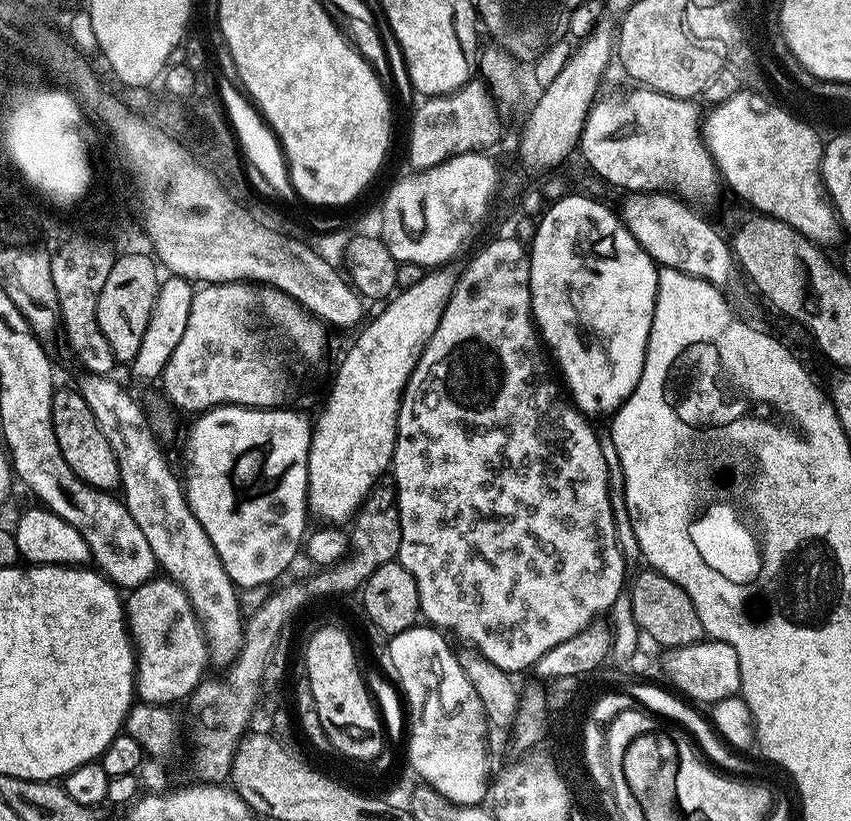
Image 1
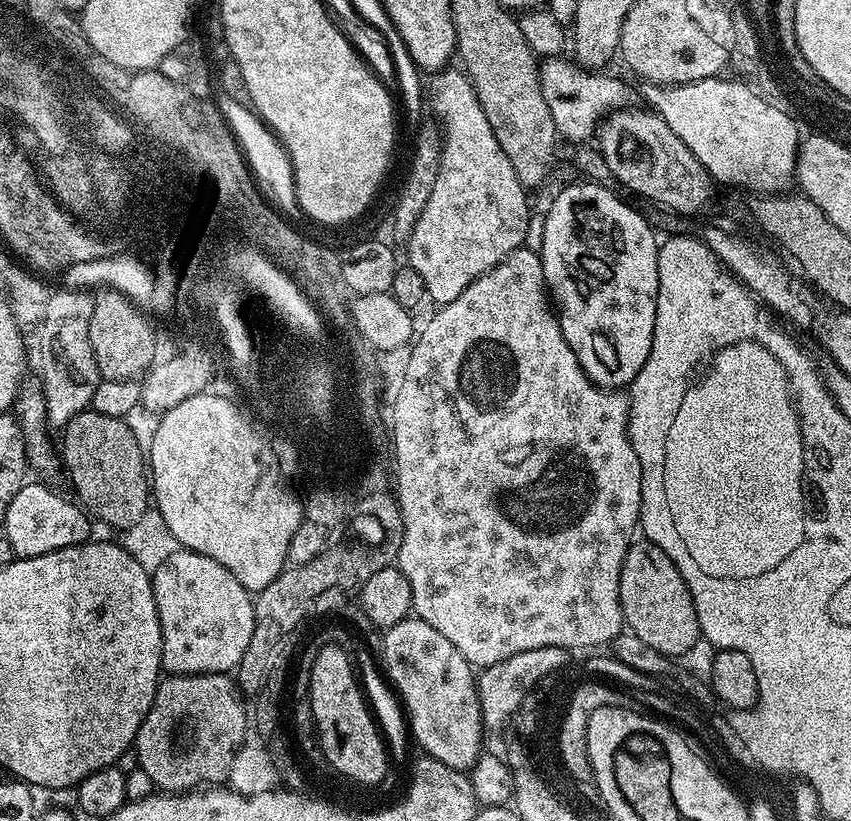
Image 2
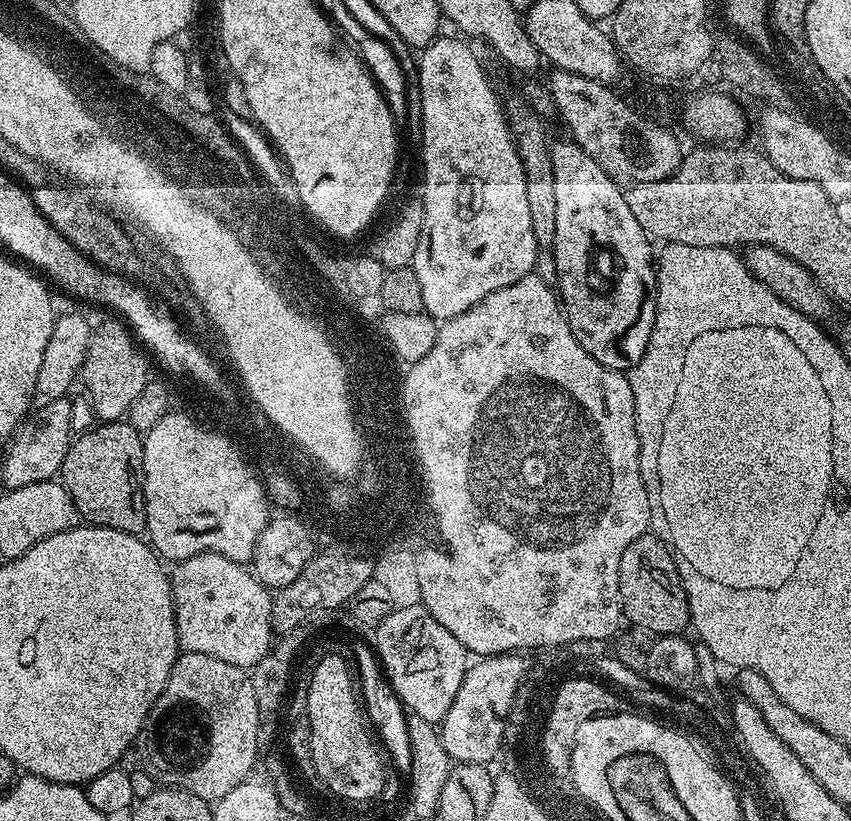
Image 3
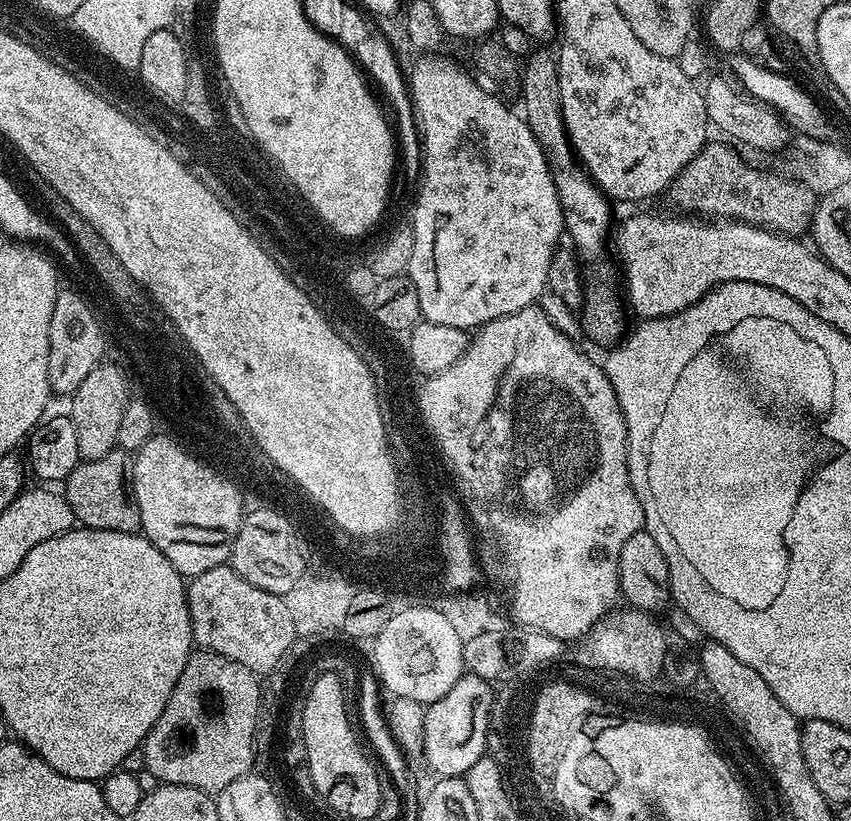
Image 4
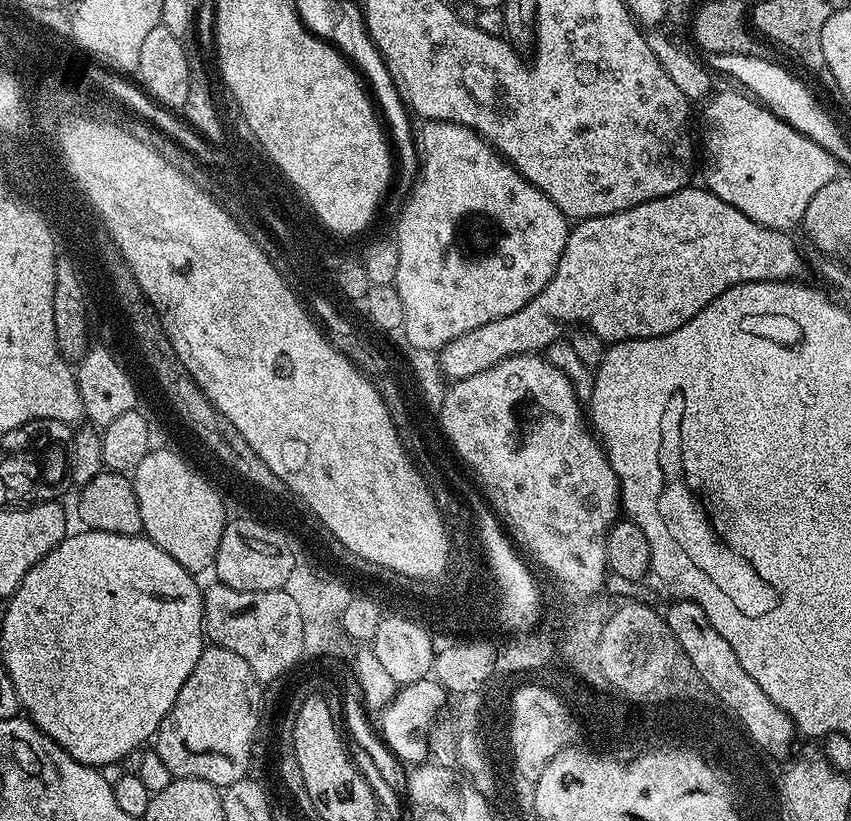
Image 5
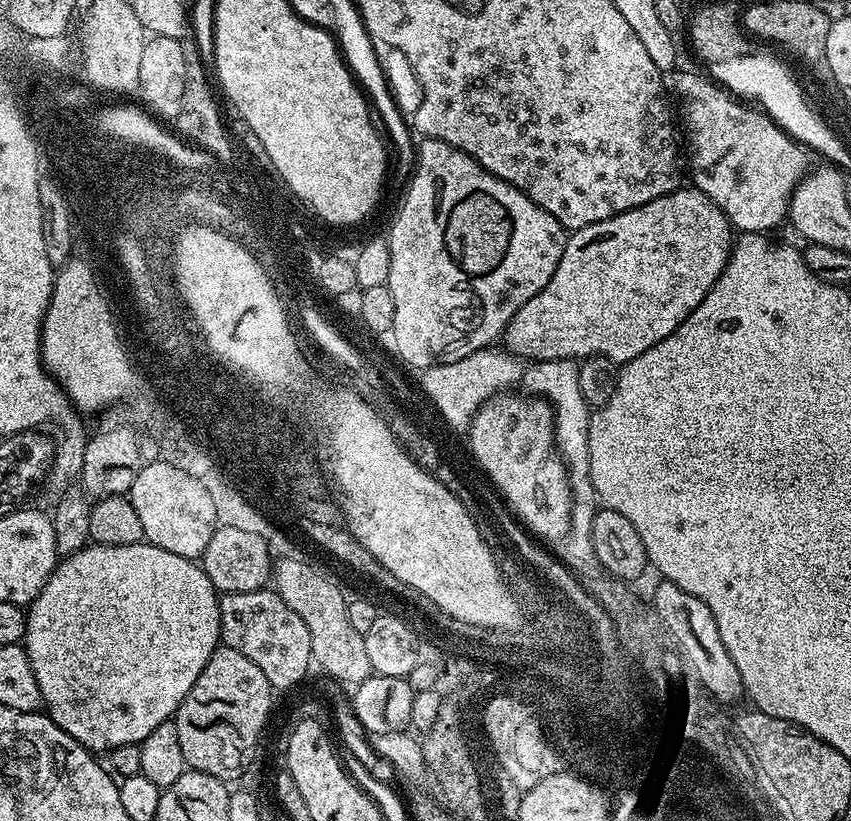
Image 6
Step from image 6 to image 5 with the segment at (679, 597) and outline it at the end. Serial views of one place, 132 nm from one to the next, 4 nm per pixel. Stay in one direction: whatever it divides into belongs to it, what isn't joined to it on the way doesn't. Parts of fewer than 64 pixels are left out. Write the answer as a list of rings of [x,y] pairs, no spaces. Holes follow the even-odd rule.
[[[677,599],[672,603],[676,604],[670,605],[668,612],[666,611],[668,625],[674,638],[678,638],[678,646],[686,650],[686,658],[694,662],[694,670],[698,670],[702,682],[706,682],[709,691],[715,689],[720,692],[720,696],[740,713],[741,720],[748,724],[749,732],[764,748],[768,748],[769,752],[783,753],[788,748],[789,736],[796,731],[796,725],[782,709],[770,702],[770,697],[762,691],[762,686],[758,686],[758,682],[754,682],[754,678],[750,678],[750,674],[742,670],[738,654],[734,654],[734,650],[730,650],[730,642],[726,642],[726,638],[722,638],[722,634],[718,634],[710,626],[706,610],[702,610],[702,606],[698,606],[693,600]]]

